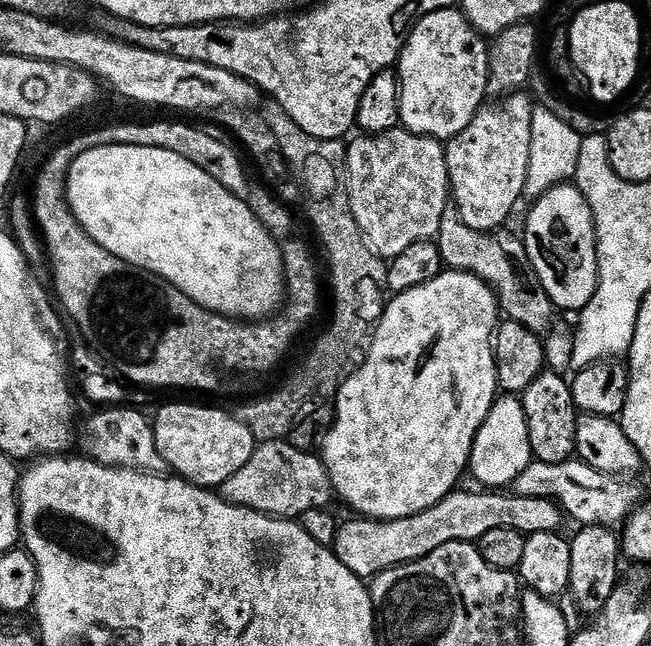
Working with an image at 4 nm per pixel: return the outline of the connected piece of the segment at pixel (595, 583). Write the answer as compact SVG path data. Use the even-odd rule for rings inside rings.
M584 526L576 537L571 537L568 546L570 570L568 587L562 597L562 611L569 629L579 630L585 627L586 621L603 605L605 606L610 589L613 587L612 563L618 556L618 540L612 537L609 529L599 526Z

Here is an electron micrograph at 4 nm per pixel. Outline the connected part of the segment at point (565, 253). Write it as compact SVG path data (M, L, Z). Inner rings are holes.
M572 182L560 183L535 199L538 206L530 206L534 209L534 216L523 217L522 238L550 238L548 248L552 246L552 250L522 250L523 255L531 271L536 273L539 287L552 299L553 305L573 314L579 313L588 305L596 289L596 223L592 211L580 189ZM536 258L554 258L554 262L534 262Z

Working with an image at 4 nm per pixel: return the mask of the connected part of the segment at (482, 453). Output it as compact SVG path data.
M504 394L502 398L493 399L487 412L483 413L482 419L479 421L478 427L475 429L474 435L470 440L470 447L466 457L466 468L472 476L477 480L477 485L483 486L488 490L500 490L505 486L511 485L517 478L518 474L526 468L528 464L533 463L532 447L528 442L528 427L524 422L524 405L515 395Z

